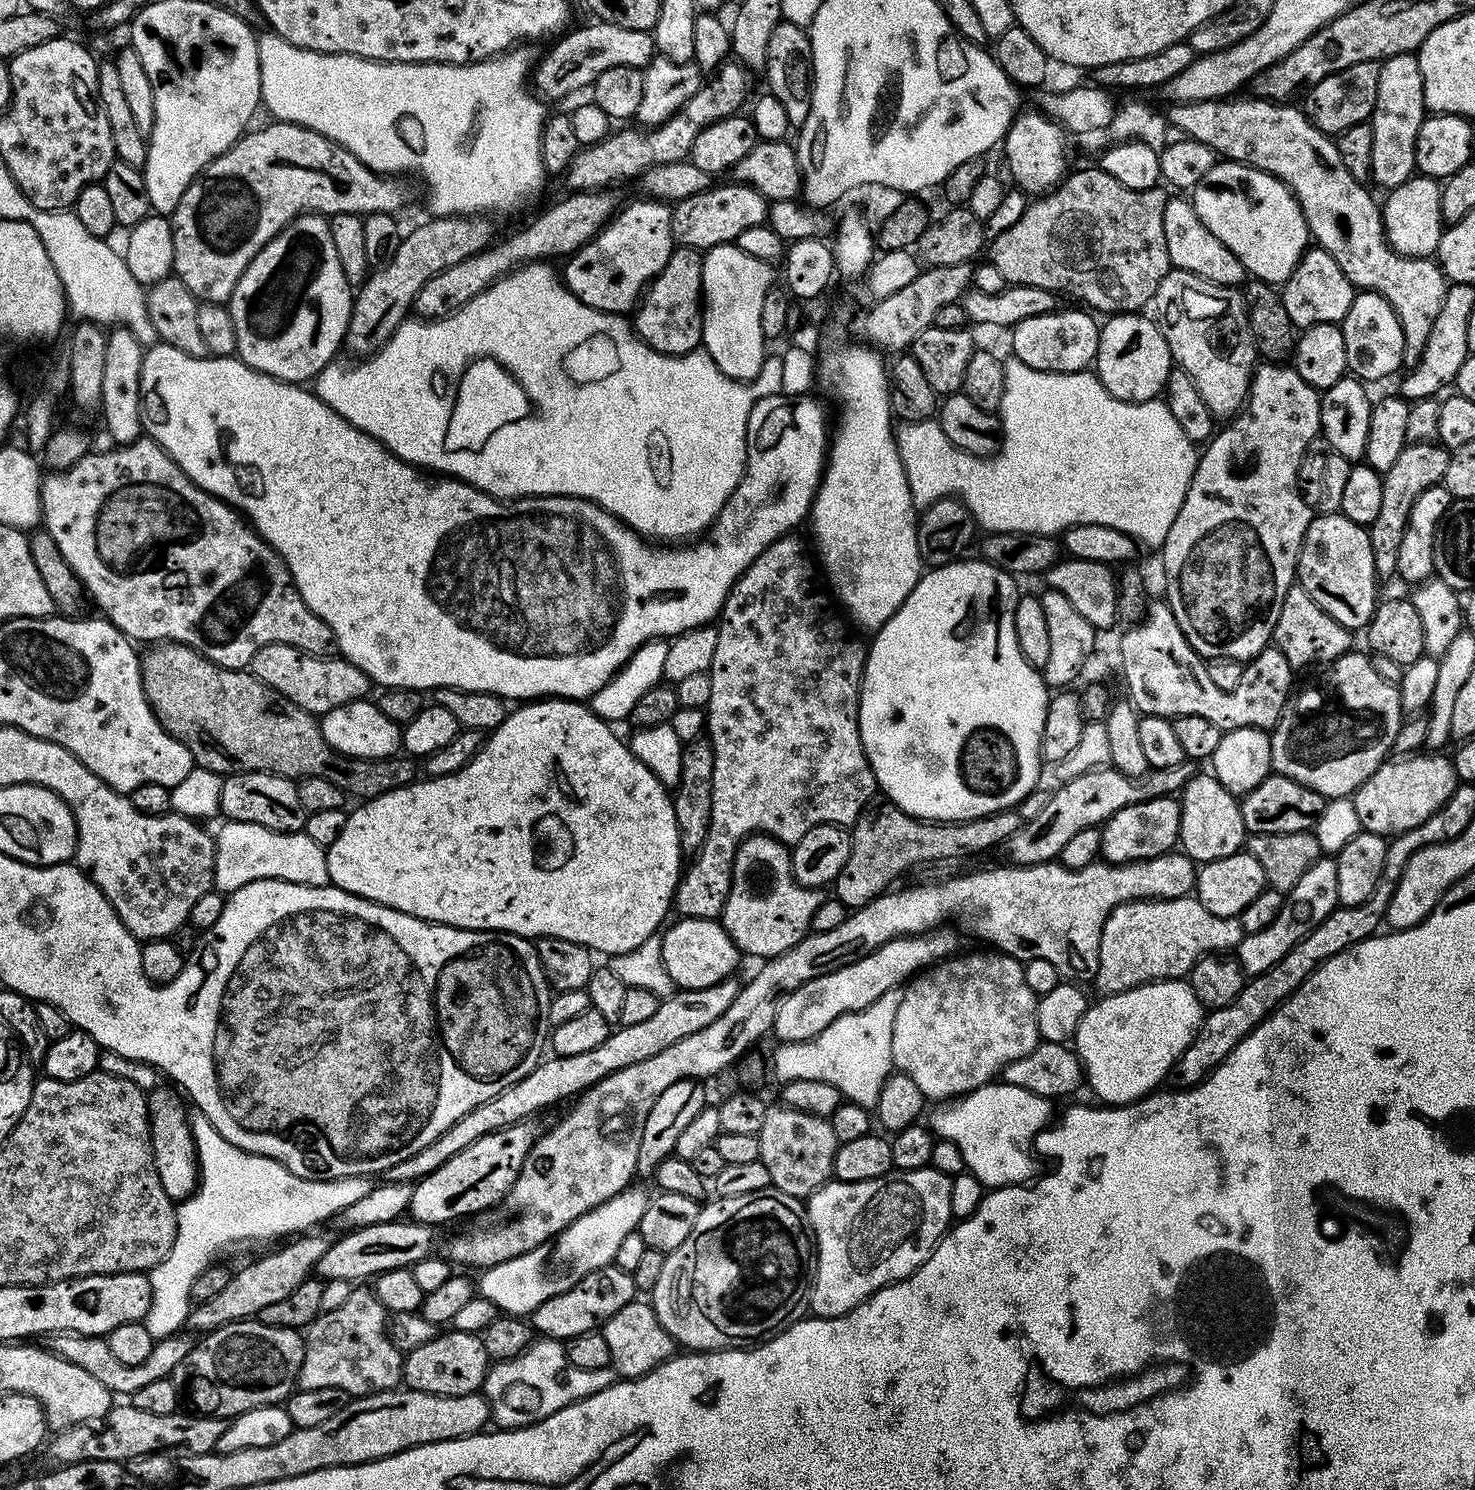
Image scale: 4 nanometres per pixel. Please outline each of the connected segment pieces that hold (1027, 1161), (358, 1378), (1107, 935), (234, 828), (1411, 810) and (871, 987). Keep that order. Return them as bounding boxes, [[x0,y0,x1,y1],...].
[[930,1082,1053,1189],[300,1290,405,1397],[1094,894,1245,994],[214,820,329,894],[1350,754,1457,838],[774,930,957,1042]]

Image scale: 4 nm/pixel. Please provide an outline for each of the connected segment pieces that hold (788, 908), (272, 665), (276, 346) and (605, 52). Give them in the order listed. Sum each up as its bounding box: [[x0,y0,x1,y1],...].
[[722,834,822,958],[250,644,369,714],[226,214,354,381],[534,23,657,102]]

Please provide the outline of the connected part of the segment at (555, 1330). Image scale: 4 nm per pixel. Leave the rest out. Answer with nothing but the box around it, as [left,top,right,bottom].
[530,1262,637,1342]

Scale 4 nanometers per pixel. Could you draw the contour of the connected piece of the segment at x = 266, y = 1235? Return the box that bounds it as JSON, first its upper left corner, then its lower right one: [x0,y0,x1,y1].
[143,1111,374,1342]

